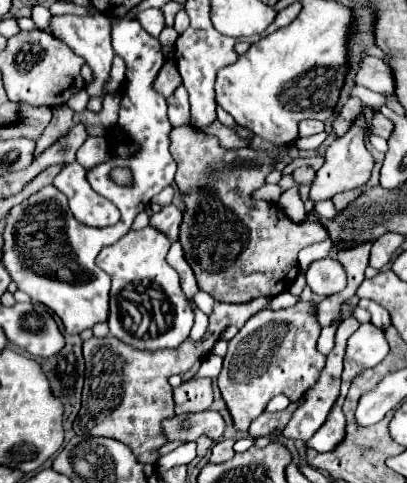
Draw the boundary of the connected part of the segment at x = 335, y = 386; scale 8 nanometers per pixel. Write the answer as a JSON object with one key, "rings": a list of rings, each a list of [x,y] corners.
{"rings":[[[345,318],[339,328],[337,328],[337,334],[335,334],[335,348],[331,350],[331,354],[327,356],[327,362],[325,362],[325,368],[321,370],[315,386],[311,386],[305,394],[303,394],[303,402],[299,404],[299,408],[293,412],[289,424],[285,426],[283,430],[283,436],[285,438],[291,438],[291,440],[303,440],[307,442],[319,428],[321,424],[325,422],[329,410],[333,408],[333,404],[337,402],[339,398],[340,386],[341,386],[341,374],[343,372],[343,354],[345,354],[345,342],[347,338],[359,328],[359,322],[355,318]]]}

